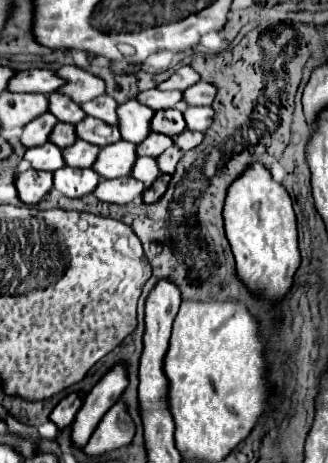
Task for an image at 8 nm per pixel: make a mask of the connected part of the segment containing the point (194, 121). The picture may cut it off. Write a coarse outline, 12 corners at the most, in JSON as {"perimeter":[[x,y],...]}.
{"perimeter":[[182,107],[186,127],[206,131],[214,123],[212,107]]}

